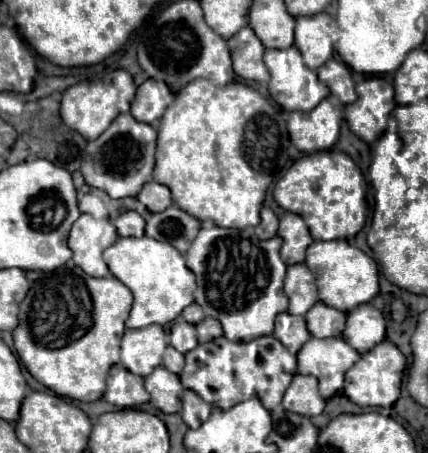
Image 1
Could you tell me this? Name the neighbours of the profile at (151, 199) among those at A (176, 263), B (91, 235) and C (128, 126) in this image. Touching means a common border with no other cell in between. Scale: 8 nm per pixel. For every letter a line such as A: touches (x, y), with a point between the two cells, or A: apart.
A: apart
B: apart
C: touches (143, 186)

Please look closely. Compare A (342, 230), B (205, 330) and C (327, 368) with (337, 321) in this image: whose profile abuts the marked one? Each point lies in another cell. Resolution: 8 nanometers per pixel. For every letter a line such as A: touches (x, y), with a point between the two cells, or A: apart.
A: apart
B: apart
C: touches (325, 337)

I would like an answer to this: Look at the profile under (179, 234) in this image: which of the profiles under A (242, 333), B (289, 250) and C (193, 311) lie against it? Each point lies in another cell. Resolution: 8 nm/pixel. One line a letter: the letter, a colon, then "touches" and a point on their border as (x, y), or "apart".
A: touches (194, 239)
B: apart
C: apart

